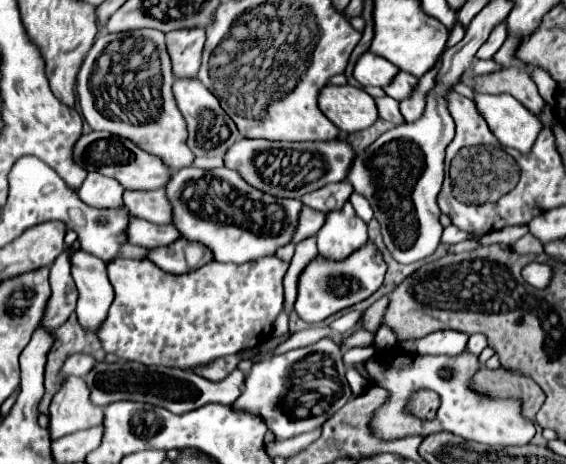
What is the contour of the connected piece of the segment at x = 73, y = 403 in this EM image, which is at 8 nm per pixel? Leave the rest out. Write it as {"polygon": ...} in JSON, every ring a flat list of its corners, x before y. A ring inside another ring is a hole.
{"polygon":[[70,377,50,403,50,439,56,441,78,429,88,429,104,421,104,409,96,407,88,399,88,387,84,379]]}

